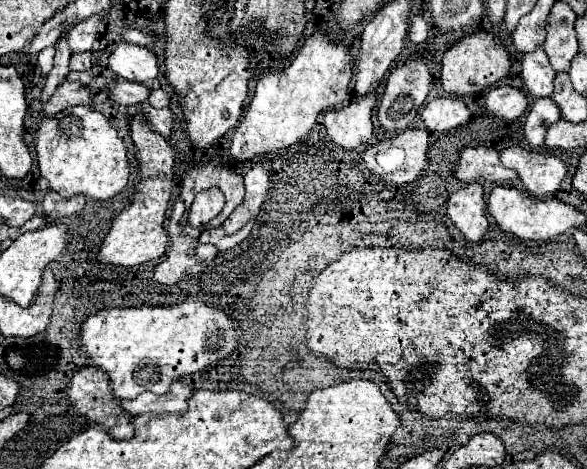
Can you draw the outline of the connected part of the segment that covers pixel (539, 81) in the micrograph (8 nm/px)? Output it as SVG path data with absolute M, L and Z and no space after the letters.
M538 47L534 53L526 53L522 57L522 79L524 79L526 93L532 99L548 97L554 87L552 85L554 77L556 77L556 73L550 67L548 57L542 47Z

